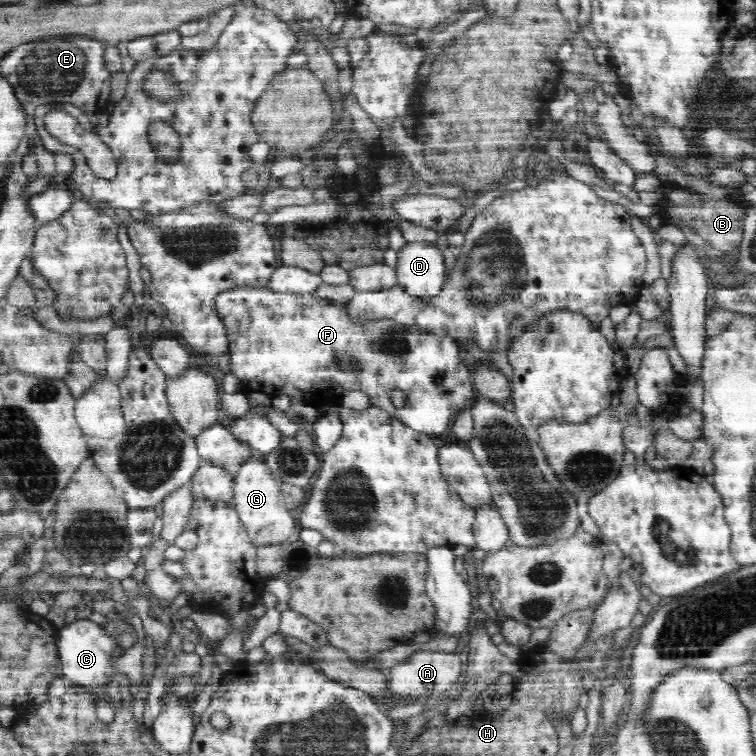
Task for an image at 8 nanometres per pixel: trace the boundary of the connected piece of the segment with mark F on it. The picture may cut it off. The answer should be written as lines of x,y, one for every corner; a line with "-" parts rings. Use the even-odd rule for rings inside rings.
238,287
236,289
226,290
218,294
217,298
214,298
214,306
217,307
218,317
222,318
222,321
226,325
226,335
230,339
230,358
225,363
225,369
240,379
244,391
262,392
262,394
272,399
280,395
292,396
294,400
302,404
308,404
308,406
316,406
316,408
324,412
338,408
341,404
342,394
350,393
354,390
362,391
368,394
372,406
385,410
388,414
391,414
391,416
396,417
398,421
402,422
402,425
406,425
406,427
416,431
416,433
424,432
424,434
432,438
438,436
438,434
442,434
444,432
442,428
448,428
450,426
452,418
456,416
454,410
464,410
464,408
468,408
474,402
475,388
472,388
472,384
470,384
472,380
471,371
466,368
464,361
460,360
460,348
458,348
456,340
446,335
434,336
432,332
422,331
414,325
400,325
398,321
389,318
374,318
373,321
354,321
349,316
349,306
346,303
314,297
312,293
276,293
276,291
268,289
268,287
-
336,356
353,360
355,367
352,369
350,365
336,361
-
394,388
400,388
400,390
404,391
406,395
404,407
397,408
392,405
392,401
388,397
388,392

